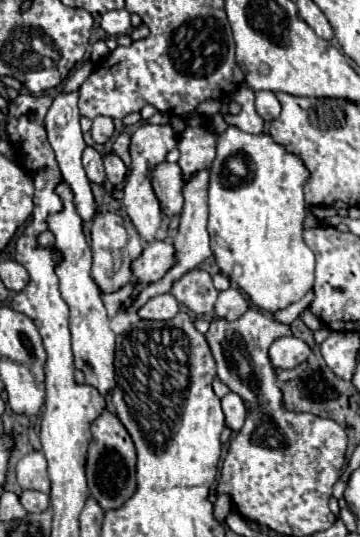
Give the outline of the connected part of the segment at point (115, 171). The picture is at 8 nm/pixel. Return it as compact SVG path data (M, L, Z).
M109 152L109 154L105 156L105 174L107 174L107 182L111 182L113 186L119 184L119 182L125 178L125 172L127 172L127 168L125 168L123 160L121 160L117 154Z

